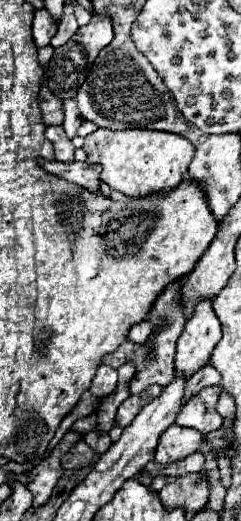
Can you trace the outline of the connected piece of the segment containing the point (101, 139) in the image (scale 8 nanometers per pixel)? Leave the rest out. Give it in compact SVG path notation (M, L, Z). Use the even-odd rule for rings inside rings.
M98 129L86 137L84 151L88 153L88 163L102 167L100 179L126 197L146 197L158 191L172 191L182 181L182 175L188 171L188 163L194 157L194 145L182 135L150 129Z

